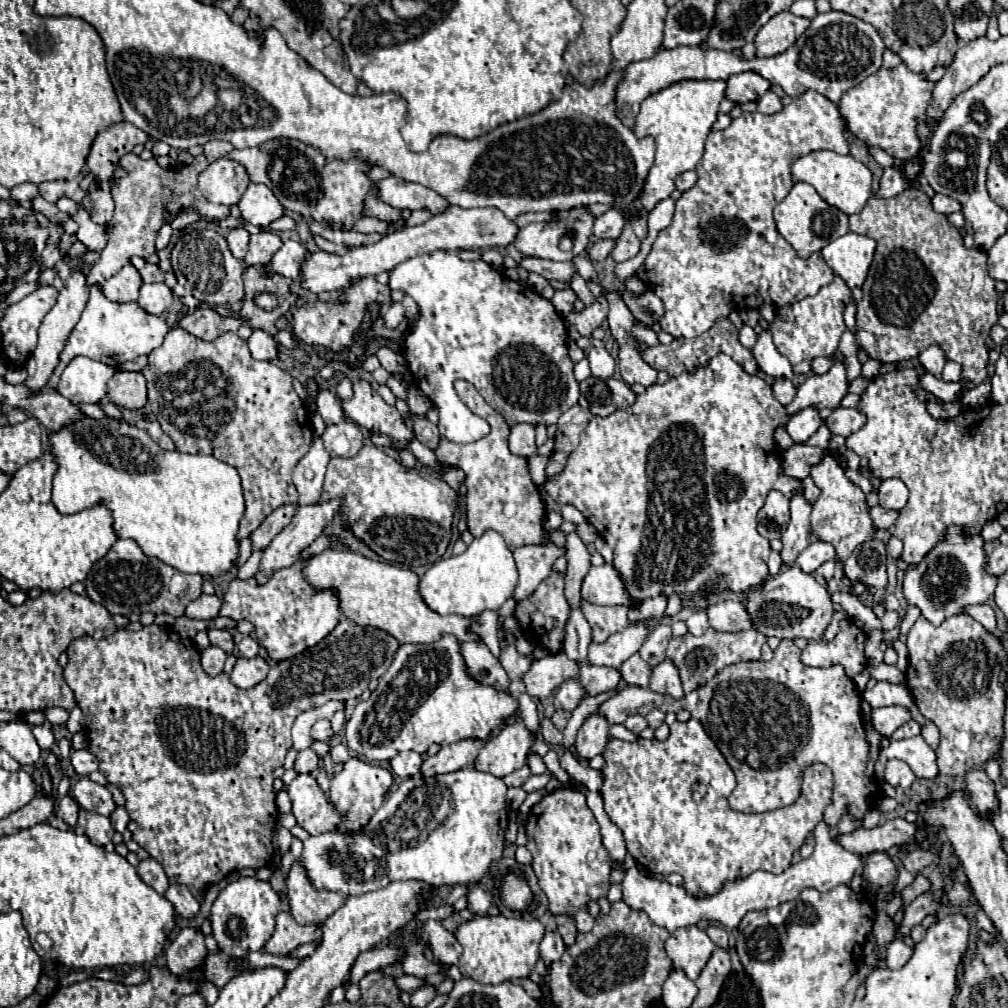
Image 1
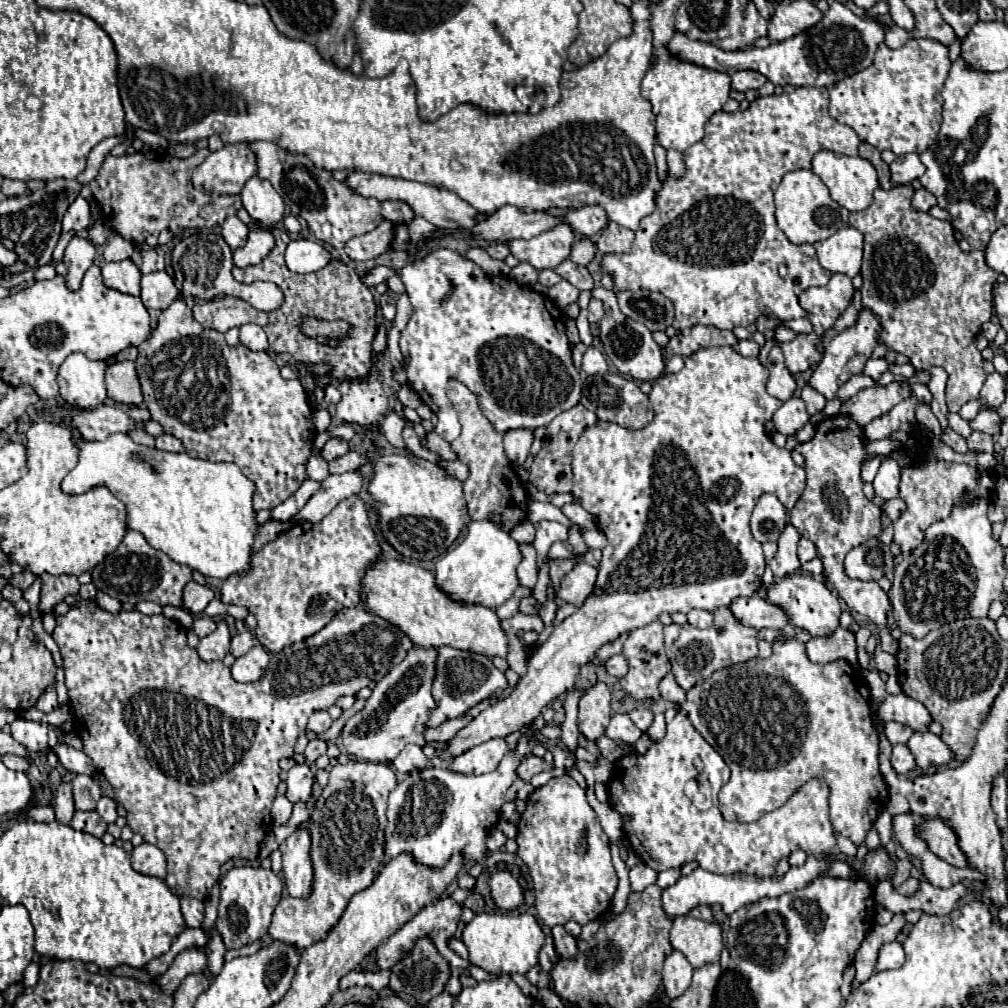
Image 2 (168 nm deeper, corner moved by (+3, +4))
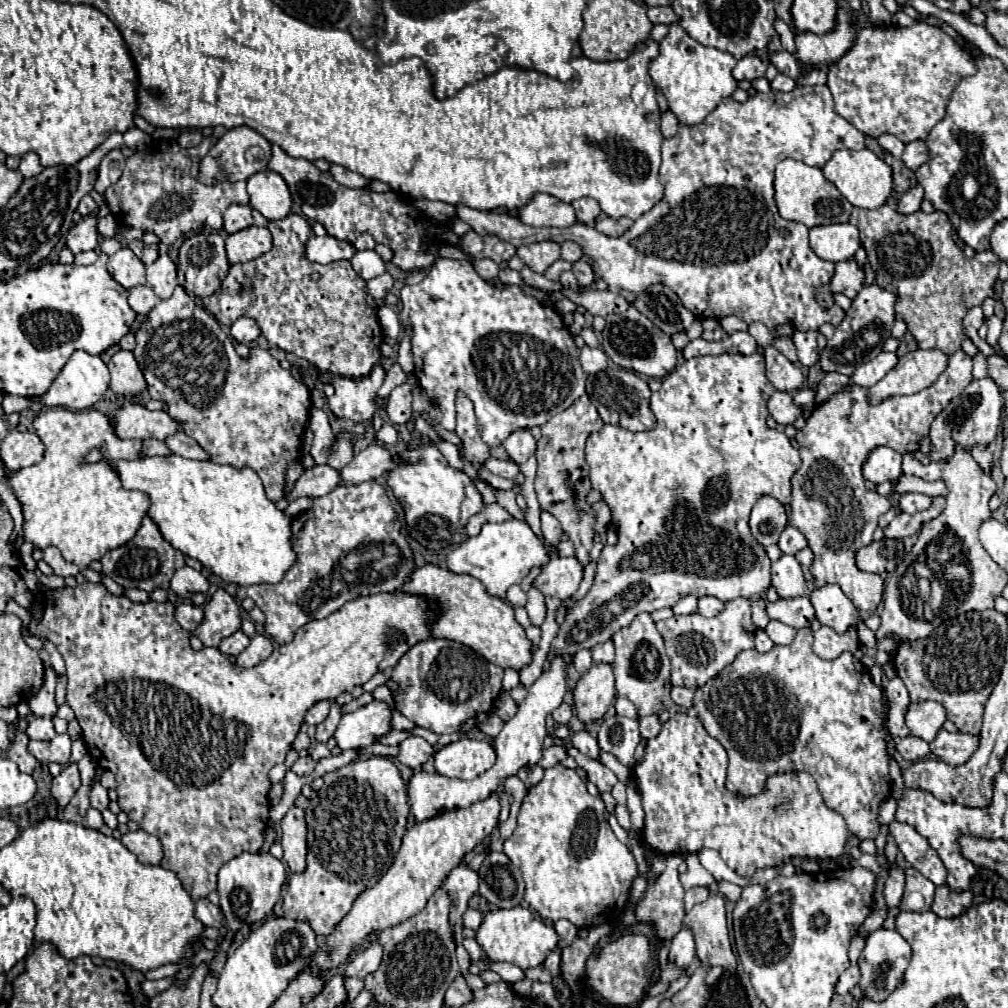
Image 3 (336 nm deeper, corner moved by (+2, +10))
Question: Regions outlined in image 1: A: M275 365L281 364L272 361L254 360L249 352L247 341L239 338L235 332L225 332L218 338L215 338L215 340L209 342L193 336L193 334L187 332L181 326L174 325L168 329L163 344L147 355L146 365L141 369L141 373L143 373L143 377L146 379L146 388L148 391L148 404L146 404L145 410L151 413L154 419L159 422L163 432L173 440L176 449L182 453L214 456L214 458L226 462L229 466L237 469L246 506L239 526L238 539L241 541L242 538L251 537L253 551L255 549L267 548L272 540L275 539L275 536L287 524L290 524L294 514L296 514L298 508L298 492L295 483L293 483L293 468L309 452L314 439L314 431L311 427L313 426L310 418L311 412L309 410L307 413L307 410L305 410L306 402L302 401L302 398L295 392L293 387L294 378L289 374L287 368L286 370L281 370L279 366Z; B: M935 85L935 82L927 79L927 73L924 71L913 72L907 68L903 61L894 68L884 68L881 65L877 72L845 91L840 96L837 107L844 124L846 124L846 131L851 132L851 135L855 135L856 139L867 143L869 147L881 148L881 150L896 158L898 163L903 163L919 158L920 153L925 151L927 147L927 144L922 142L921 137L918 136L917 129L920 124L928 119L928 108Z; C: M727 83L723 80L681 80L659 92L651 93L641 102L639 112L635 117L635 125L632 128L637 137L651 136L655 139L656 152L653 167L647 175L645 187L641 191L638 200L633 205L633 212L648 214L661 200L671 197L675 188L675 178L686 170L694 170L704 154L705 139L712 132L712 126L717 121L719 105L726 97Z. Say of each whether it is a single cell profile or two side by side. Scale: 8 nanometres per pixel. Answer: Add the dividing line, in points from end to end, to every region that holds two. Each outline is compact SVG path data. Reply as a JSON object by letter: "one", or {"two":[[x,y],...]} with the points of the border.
{"A":{"two":[[297,503],[282,503],[279,505],[250,534],[251,536]]},"B":"one","C":"one"}

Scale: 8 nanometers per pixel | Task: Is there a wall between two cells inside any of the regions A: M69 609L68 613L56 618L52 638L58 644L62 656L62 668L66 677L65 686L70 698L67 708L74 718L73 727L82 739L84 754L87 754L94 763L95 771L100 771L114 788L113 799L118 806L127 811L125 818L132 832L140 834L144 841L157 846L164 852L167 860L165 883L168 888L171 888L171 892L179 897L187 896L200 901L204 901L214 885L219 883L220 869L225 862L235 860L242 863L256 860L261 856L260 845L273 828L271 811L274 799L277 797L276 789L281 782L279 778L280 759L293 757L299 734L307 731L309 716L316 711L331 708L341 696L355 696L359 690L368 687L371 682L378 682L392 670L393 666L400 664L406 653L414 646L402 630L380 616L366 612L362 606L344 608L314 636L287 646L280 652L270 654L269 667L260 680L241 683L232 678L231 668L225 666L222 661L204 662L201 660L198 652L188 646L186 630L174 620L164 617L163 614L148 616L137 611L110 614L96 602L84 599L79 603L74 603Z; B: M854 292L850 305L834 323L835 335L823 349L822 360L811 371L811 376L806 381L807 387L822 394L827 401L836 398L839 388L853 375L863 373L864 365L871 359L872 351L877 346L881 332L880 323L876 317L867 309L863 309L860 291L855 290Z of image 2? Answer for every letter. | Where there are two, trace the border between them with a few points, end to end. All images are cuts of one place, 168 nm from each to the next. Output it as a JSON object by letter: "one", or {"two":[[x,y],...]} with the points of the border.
{"A":"one","B":{"two":[[862,308],[858,312],[856,321],[853,324],[835,333]]}}

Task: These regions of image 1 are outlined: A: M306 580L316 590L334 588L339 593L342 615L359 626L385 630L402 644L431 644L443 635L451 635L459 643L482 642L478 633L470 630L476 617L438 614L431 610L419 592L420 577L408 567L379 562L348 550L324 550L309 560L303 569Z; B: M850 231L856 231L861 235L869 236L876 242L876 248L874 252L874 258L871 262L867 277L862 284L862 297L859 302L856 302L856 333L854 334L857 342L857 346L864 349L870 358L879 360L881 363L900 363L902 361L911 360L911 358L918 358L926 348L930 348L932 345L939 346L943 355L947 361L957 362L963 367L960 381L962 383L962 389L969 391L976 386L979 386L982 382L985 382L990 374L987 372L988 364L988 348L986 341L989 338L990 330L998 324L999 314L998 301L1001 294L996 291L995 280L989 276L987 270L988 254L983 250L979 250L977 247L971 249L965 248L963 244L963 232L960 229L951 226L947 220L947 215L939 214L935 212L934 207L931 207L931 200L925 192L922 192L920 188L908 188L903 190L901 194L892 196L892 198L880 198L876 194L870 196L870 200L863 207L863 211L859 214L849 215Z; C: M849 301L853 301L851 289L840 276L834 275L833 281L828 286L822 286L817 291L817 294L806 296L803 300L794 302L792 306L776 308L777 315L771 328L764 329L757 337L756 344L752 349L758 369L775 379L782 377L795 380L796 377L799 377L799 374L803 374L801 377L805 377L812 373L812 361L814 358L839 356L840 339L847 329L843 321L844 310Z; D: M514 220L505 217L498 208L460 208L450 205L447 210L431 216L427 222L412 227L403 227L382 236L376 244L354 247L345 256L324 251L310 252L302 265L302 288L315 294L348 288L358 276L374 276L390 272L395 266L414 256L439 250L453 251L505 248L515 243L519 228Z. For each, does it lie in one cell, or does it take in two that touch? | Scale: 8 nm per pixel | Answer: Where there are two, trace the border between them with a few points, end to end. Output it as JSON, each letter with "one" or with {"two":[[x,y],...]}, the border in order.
{"A":"one","B":"one","C":{"two":[[771,328],[771,337],[776,349],[788,361],[796,376]]},"D":"one"}

